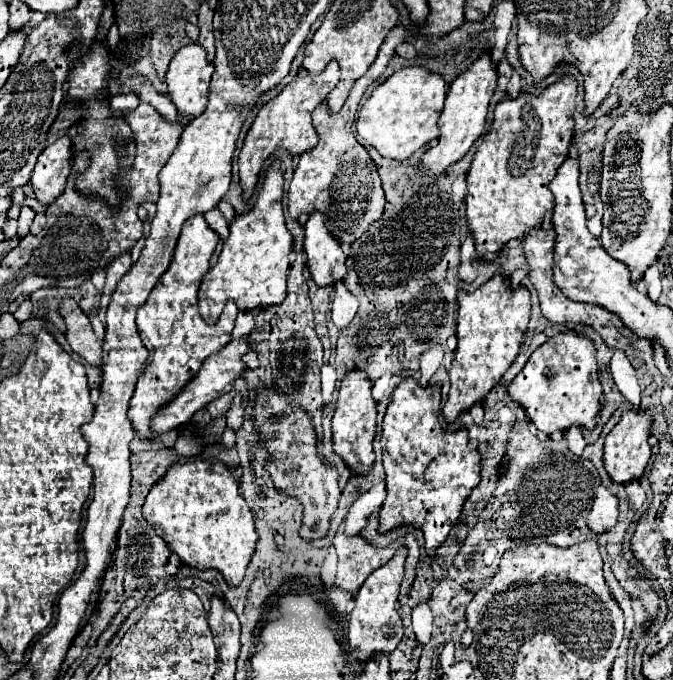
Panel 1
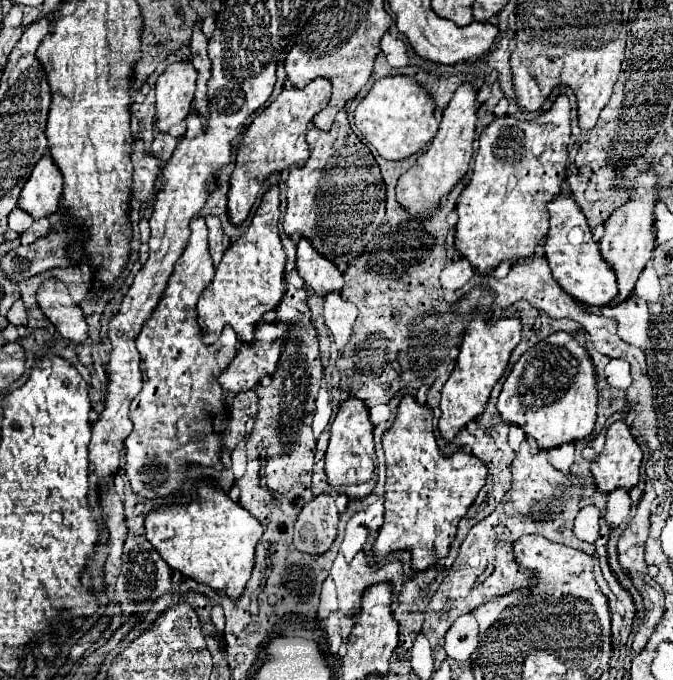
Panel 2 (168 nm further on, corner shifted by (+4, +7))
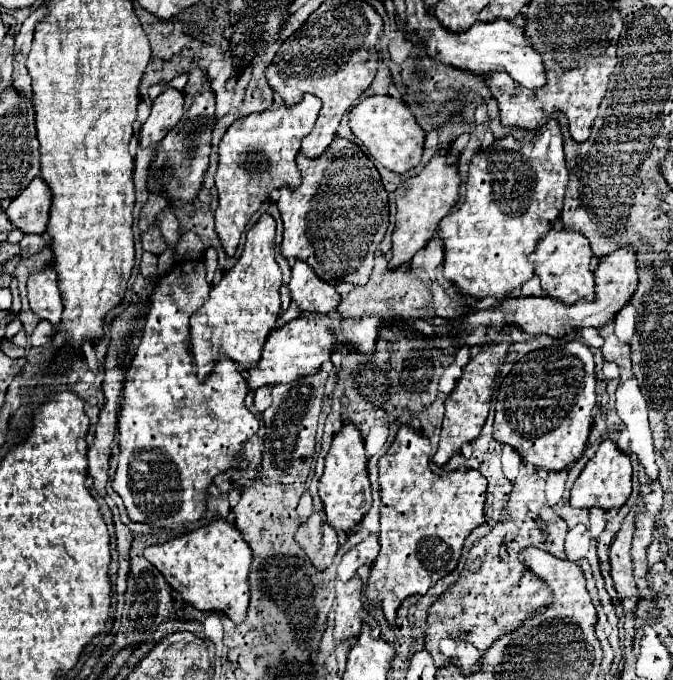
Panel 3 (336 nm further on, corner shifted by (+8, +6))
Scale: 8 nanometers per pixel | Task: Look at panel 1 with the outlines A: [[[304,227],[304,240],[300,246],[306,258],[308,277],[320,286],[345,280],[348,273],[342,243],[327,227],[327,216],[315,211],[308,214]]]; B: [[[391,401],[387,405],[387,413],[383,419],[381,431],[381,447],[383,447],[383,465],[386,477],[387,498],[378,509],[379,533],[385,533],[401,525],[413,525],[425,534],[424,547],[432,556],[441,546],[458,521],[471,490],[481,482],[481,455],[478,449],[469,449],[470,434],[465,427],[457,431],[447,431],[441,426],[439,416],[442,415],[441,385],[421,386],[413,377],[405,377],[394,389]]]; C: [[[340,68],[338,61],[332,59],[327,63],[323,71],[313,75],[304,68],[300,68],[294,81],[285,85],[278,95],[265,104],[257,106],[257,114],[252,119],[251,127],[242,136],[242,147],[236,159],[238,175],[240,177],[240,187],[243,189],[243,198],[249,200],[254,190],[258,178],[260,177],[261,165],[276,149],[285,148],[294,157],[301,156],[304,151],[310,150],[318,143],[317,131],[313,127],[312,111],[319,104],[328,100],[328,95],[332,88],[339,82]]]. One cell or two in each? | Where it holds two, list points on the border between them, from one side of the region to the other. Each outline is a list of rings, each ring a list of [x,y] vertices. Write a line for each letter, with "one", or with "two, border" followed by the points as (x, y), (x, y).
A: one
B: one
C: one

